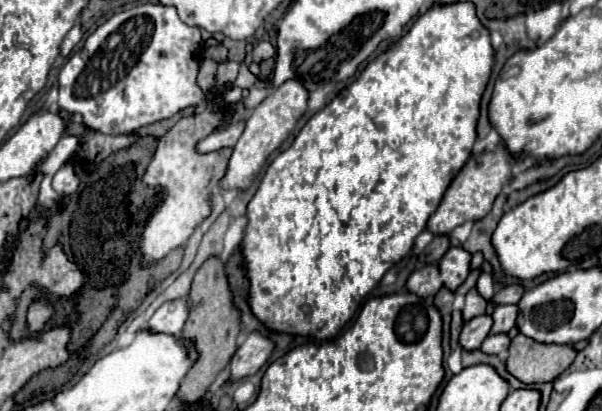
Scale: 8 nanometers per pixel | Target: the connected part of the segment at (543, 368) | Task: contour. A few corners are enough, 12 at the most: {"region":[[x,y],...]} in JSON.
{"region":[[517,334],[507,368],[525,384],[553,382],[575,360],[573,346]]}

